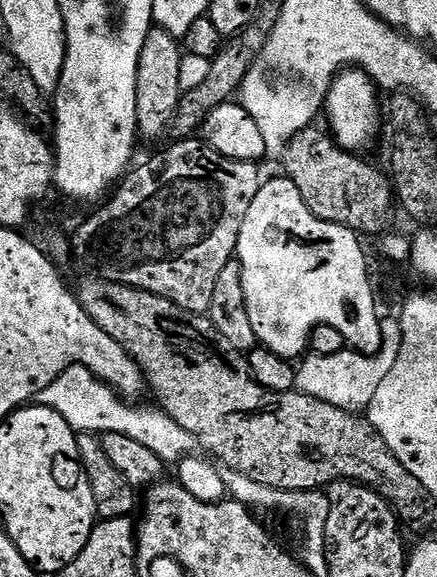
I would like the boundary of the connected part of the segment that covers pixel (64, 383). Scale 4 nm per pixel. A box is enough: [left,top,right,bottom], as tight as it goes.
[35,364,199,465]

